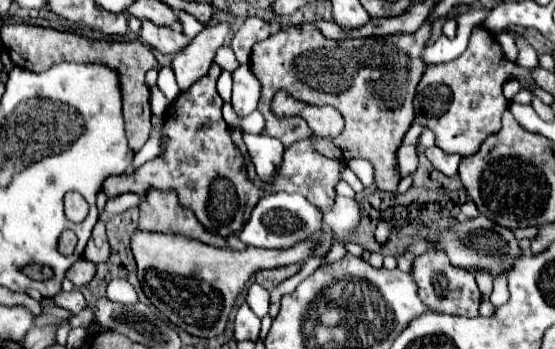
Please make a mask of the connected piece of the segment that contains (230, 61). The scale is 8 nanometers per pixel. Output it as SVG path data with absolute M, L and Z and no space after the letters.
M224 45L222 49L218 49L218 53L216 53L216 57L214 57L214 61L222 67L222 69L228 69L228 71L234 71L240 63L236 61L236 57L232 55L232 49L230 49L230 45Z

